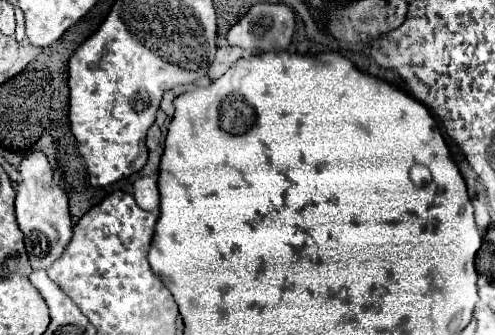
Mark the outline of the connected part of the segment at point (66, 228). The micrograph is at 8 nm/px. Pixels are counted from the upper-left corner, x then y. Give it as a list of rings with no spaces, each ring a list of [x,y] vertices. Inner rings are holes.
[[[27,151],[19,167],[21,183],[17,183],[17,223],[25,235],[25,247],[29,265],[33,269],[49,269],[53,261],[61,257],[73,235],[73,223],[69,215],[69,199],[65,191],[53,179],[53,167],[41,151]]]

